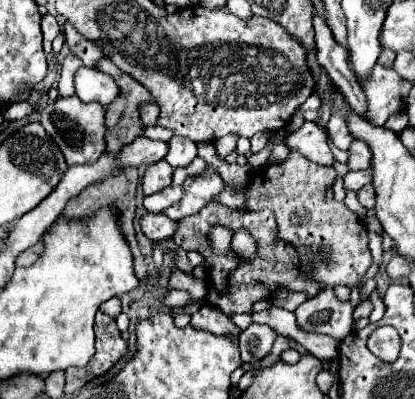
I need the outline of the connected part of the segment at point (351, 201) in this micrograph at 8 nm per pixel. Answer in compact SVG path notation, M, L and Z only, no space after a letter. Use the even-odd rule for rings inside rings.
M345 190L346 197L344 199L344 204L352 210L361 220L364 220L366 218L367 209L364 208L360 204L360 202L357 199L356 192L351 190Z

